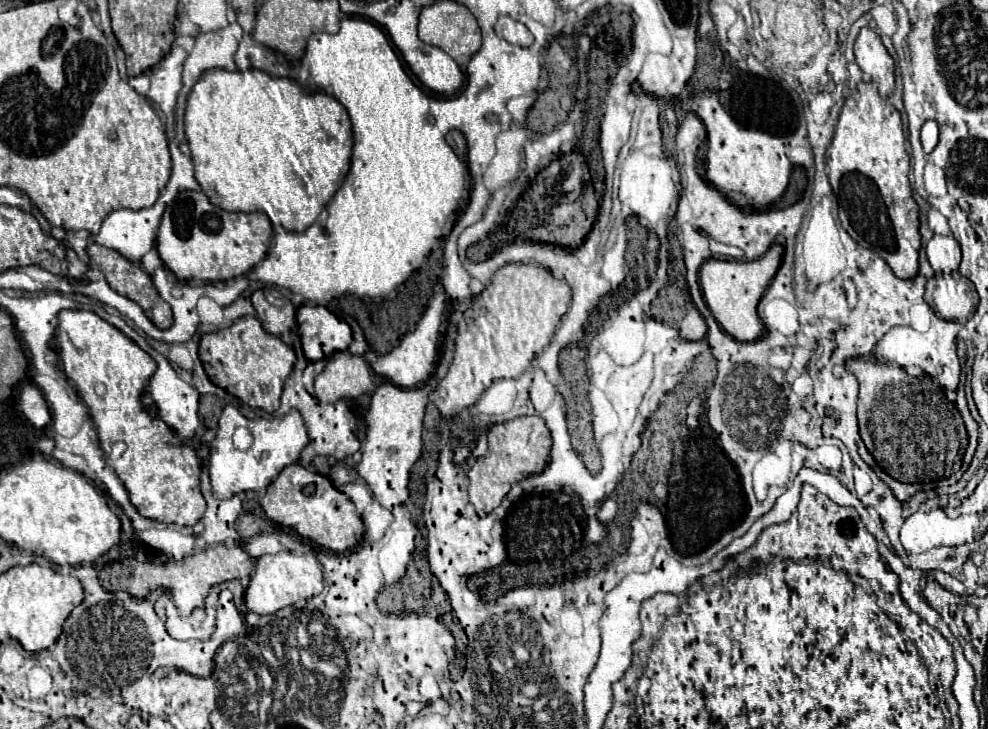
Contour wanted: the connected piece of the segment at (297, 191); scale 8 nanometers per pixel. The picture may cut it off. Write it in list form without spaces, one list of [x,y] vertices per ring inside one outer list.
[[[208,70],[200,76],[196,86],[190,92],[188,106],[186,106],[186,140],[192,152],[192,162],[196,170],[196,180],[202,186],[202,192],[210,198],[212,204],[220,206],[228,212],[264,212],[268,214],[272,224],[280,224],[286,230],[292,232],[304,232],[308,226],[314,224],[322,208],[328,204],[328,200],[336,194],[340,184],[344,182],[348,170],[350,170],[350,156],[352,156],[352,124],[348,118],[346,108],[332,96],[326,96],[322,92],[304,92],[304,88],[298,82],[292,82],[288,78],[276,78],[260,70],[248,70],[248,72],[228,72],[228,70]]]

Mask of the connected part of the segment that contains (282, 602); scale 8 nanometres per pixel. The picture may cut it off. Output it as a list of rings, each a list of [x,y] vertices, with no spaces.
[[[282,550],[278,554],[264,554],[258,558],[244,600],[249,611],[256,614],[274,614],[284,606],[298,604],[312,596],[318,596],[322,588],[324,588],[324,576],[316,556],[298,556],[288,550]]]

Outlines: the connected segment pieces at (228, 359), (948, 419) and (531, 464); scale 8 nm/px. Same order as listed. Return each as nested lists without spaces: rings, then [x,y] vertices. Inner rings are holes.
[[[244,316],[220,332],[204,334],[198,354],[206,368],[206,374],[216,386],[244,400],[248,406],[262,408],[266,412],[280,408],[282,382],[292,372],[292,366],[296,362],[294,350],[280,338],[268,334],[254,316]]]
[[[854,358],[846,368],[858,378],[858,430],[878,466],[898,482],[928,484],[960,470],[968,432],[956,406],[928,376],[914,378],[898,364]]]
[[[522,416],[522,418],[508,420],[504,424],[492,426],[488,432],[486,456],[478,458],[468,472],[470,502],[482,512],[490,512],[496,506],[500,506],[502,498],[510,492],[514,484],[522,482],[524,478],[536,476],[546,468],[546,464],[550,462],[550,448],[552,448],[550,430],[544,418],[540,416]]]

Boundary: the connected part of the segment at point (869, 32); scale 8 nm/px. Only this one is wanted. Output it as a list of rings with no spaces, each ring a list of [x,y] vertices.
[[[866,26],[860,30],[854,44],[854,54],[862,72],[878,86],[880,96],[888,98],[894,92],[894,60],[872,28]]]

